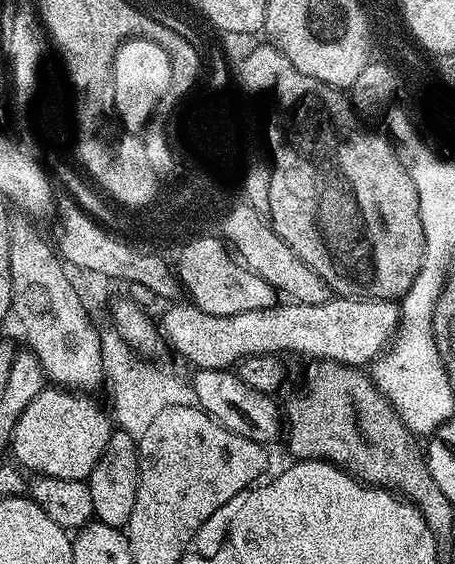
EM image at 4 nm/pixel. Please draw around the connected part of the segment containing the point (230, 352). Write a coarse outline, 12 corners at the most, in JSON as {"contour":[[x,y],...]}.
{"contour":[[332,297],[221,316],[169,307],[161,332],[196,369],[297,352],[372,363],[391,300]]}

